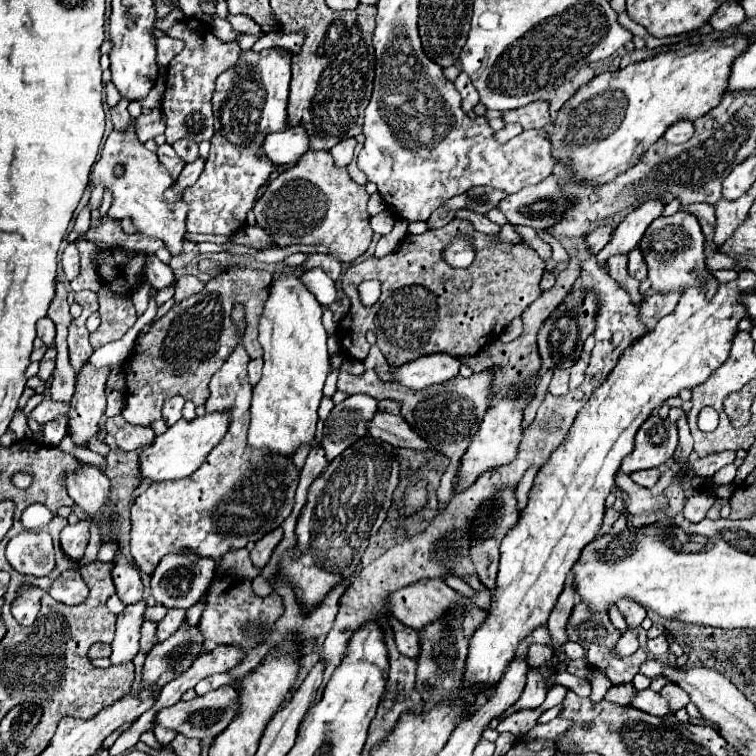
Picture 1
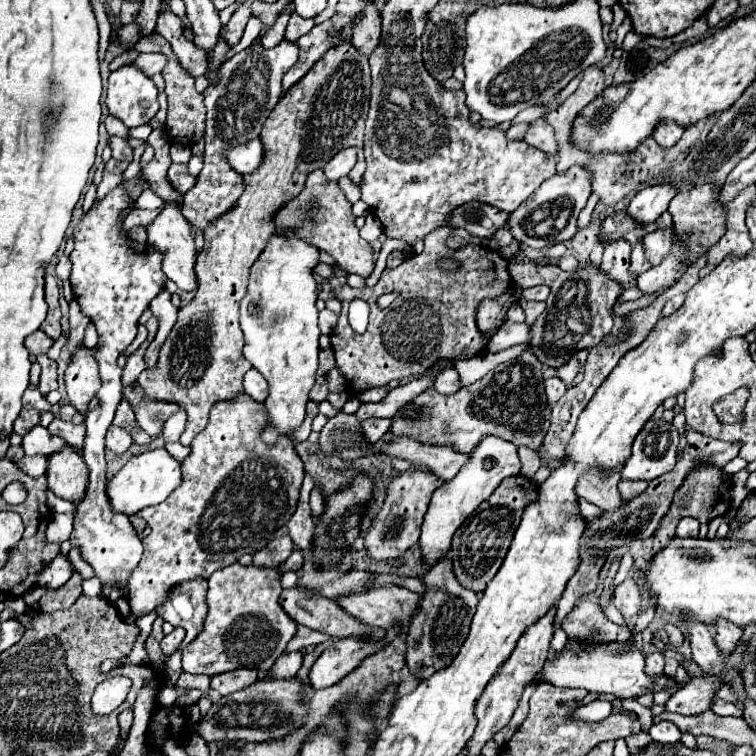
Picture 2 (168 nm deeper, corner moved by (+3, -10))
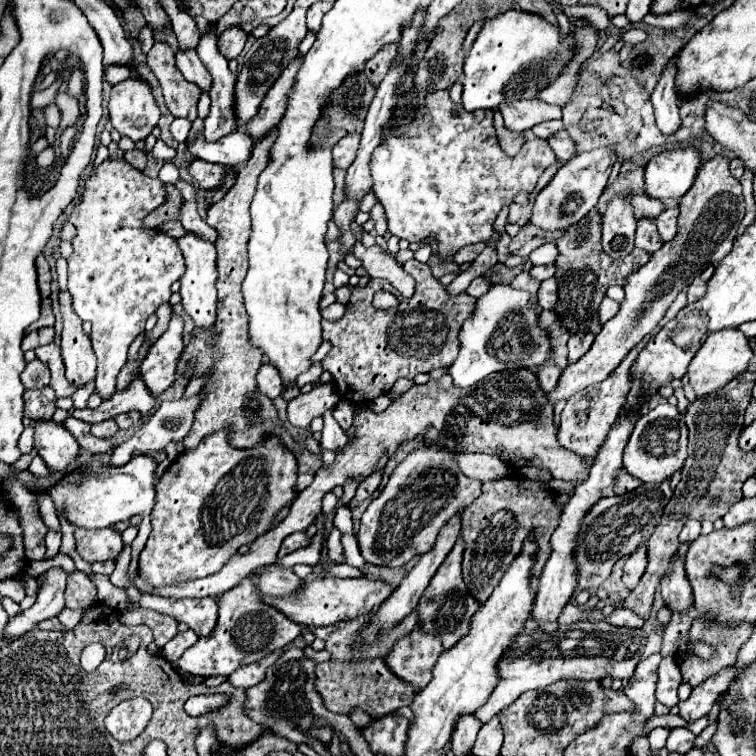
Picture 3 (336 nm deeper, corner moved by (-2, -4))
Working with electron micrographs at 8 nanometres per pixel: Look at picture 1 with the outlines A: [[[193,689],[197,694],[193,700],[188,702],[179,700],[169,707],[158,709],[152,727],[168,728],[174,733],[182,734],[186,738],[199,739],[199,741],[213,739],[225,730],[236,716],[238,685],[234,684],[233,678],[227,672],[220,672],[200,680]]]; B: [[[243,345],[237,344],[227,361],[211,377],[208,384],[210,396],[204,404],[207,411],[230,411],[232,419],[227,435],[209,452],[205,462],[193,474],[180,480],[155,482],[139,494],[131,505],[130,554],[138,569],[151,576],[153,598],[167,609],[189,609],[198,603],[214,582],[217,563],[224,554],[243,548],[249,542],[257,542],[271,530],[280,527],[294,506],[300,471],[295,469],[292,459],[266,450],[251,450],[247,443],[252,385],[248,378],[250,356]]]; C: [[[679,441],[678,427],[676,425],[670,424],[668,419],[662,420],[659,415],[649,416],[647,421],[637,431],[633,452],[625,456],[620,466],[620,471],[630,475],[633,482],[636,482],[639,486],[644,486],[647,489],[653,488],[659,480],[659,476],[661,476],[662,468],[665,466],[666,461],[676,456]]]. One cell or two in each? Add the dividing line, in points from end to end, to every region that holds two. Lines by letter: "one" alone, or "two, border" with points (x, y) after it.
A: two, border (233, 684), (224, 684), (203, 695), (197, 696)
B: two, border (217, 561), (188, 548), (181, 548), (167, 553), (150, 575)
C: two, border (661, 468), (658, 466), (638, 469), (629, 474)

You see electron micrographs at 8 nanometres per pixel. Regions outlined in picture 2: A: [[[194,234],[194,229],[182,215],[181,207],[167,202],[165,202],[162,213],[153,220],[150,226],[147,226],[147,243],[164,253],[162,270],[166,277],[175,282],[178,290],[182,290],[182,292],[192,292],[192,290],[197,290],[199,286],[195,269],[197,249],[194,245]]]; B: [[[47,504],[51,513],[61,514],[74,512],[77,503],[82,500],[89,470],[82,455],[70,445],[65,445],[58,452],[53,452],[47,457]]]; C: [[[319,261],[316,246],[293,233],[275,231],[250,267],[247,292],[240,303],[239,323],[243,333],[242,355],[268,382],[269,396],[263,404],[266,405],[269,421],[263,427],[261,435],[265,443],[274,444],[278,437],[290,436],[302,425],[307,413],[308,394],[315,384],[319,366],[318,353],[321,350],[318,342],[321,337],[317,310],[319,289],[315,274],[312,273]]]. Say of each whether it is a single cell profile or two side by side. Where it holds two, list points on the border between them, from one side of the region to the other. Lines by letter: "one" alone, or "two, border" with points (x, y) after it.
A: one
B: two, border (47, 488), (60, 497), (76, 503)
C: one

